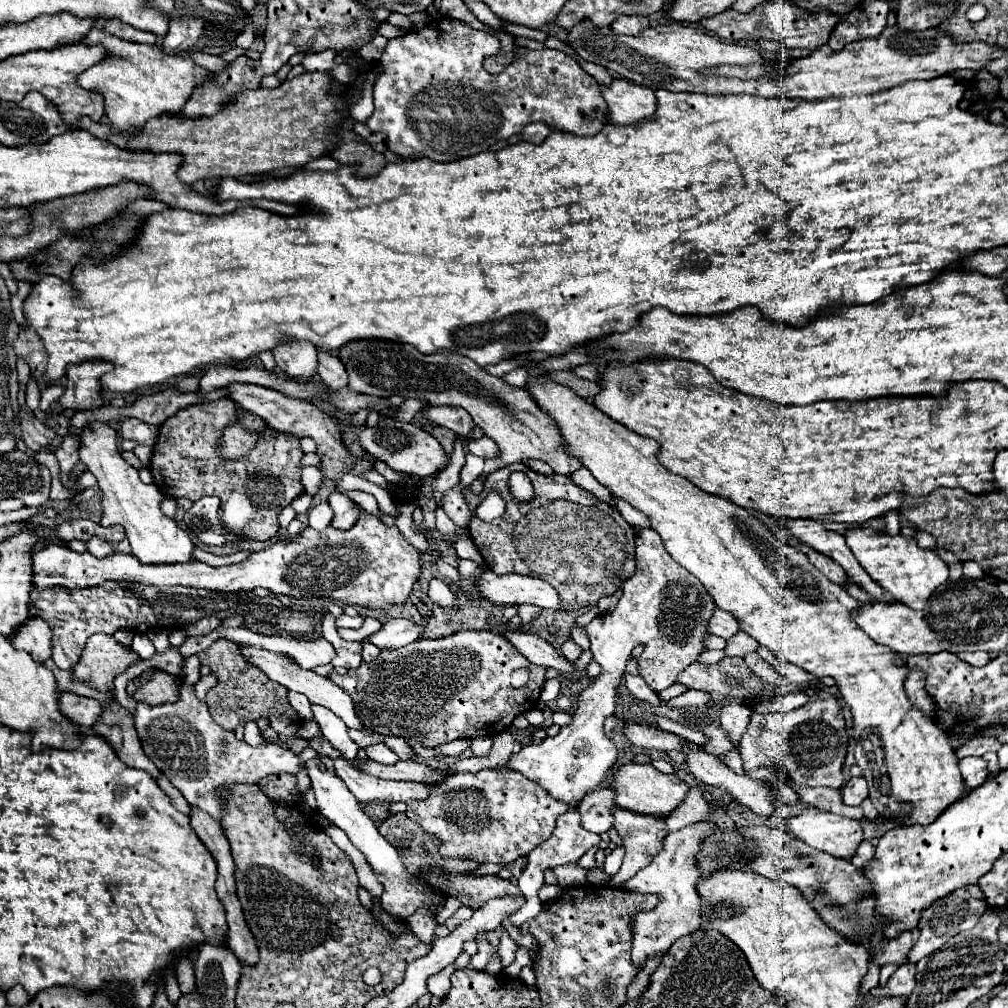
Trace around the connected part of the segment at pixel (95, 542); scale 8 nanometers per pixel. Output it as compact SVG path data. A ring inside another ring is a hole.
M93 537L91 541L87 541L87 549L89 549L89 553L95 555L95 557L107 557L107 555L113 553L111 543L107 543L107 541L99 541L99 539L95 539L95 537Z

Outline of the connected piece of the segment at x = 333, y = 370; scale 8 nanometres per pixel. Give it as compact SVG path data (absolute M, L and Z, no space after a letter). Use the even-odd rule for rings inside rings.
M319 351L319 377L323 379L323 383L329 387L329 389L343 389L347 387L347 371L345 371L345 365L341 361L337 361L337 355L331 355L331 353L323 353Z

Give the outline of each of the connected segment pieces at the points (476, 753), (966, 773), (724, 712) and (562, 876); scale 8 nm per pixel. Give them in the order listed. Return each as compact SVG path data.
M489 737L471 739L471 751L473 751L473 757L487 757L491 751L491 739Z
M963 757L959 761L959 769L961 769L961 775L965 779L965 783L975 789L979 785L983 785L987 781L987 763L983 757Z
M733 701L729 705L723 705L723 709L721 709L721 727L725 729L729 741L733 741L735 747L739 747L741 735L747 729L749 715L751 715L749 705L741 705L737 701Z
M577 863L573 865L559 865L555 869L551 869L557 877L557 883L561 887L579 887L579 885L585 885L585 875L587 871L581 869Z

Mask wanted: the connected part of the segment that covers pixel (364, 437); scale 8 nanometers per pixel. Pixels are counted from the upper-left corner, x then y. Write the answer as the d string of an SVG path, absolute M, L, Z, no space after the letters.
M381 417L377 427L367 427L363 429L363 433L359 435L361 447L371 453L375 459L385 461L393 471L399 473L407 473L407 475L415 475L417 479L425 479L435 475L437 471L445 469L451 461L451 455L445 453L443 445L423 427L417 427L413 423L401 423L389 417Z

